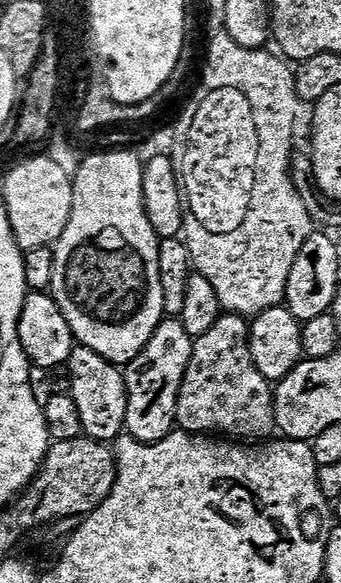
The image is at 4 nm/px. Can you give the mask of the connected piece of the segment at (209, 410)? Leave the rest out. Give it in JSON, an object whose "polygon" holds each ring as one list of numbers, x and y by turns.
{"polygon":[[221,314,206,334,194,340,190,366,186,366,178,394,179,431,215,434,240,442,264,442,277,431,274,388,254,364,248,345,249,327,243,316]]}

